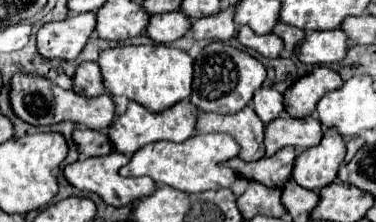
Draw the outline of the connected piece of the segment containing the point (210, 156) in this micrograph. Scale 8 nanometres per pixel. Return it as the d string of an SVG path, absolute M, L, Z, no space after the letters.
M208 133L208 135L194 135L182 143L170 143L170 141L158 141L142 147L136 151L130 161L122 167L124 177L150 177L156 185L170 185L174 189L182 189L186 193L200 193L208 189L222 189L230 187L236 181L236 173L230 167L224 167L220 163L226 163L228 159L236 157L240 153L238 143L230 135L222 133Z

